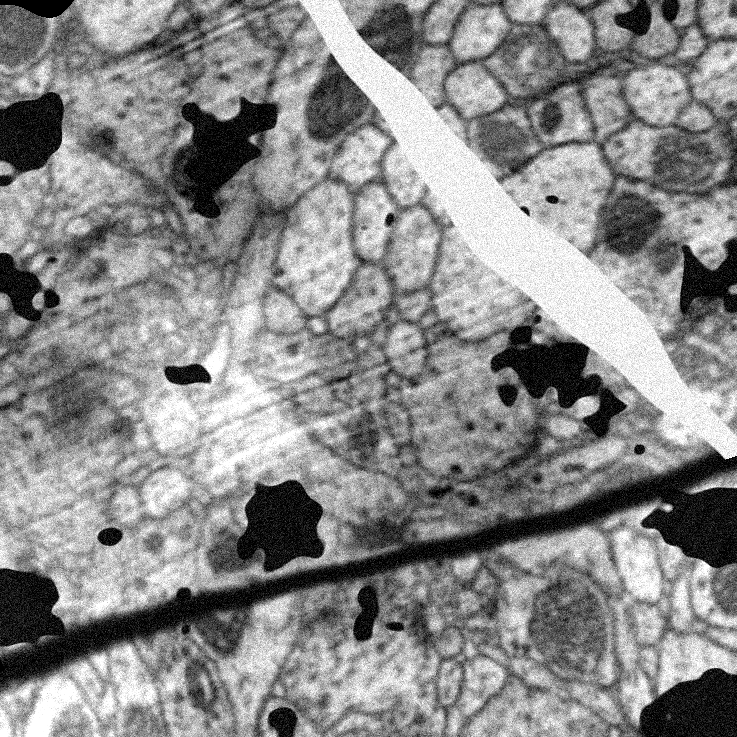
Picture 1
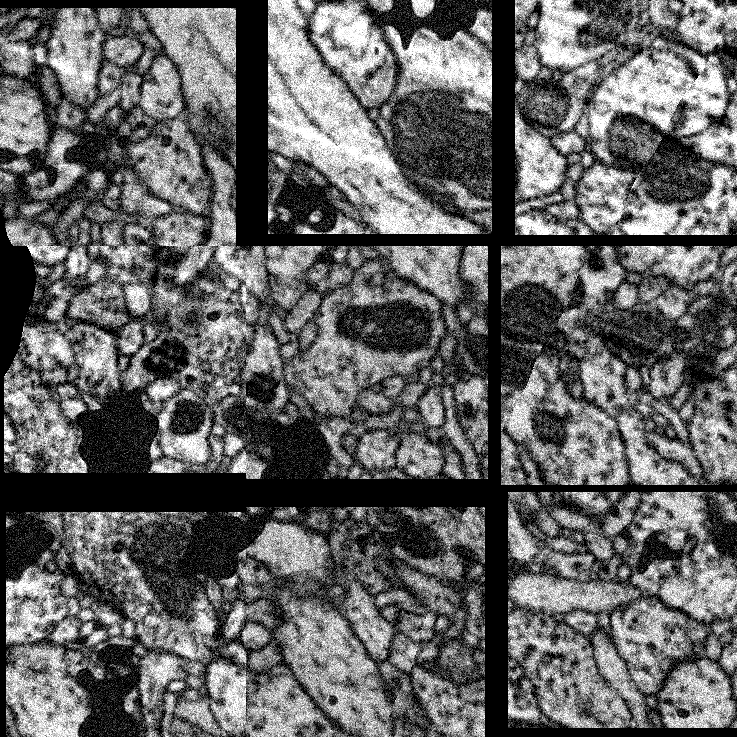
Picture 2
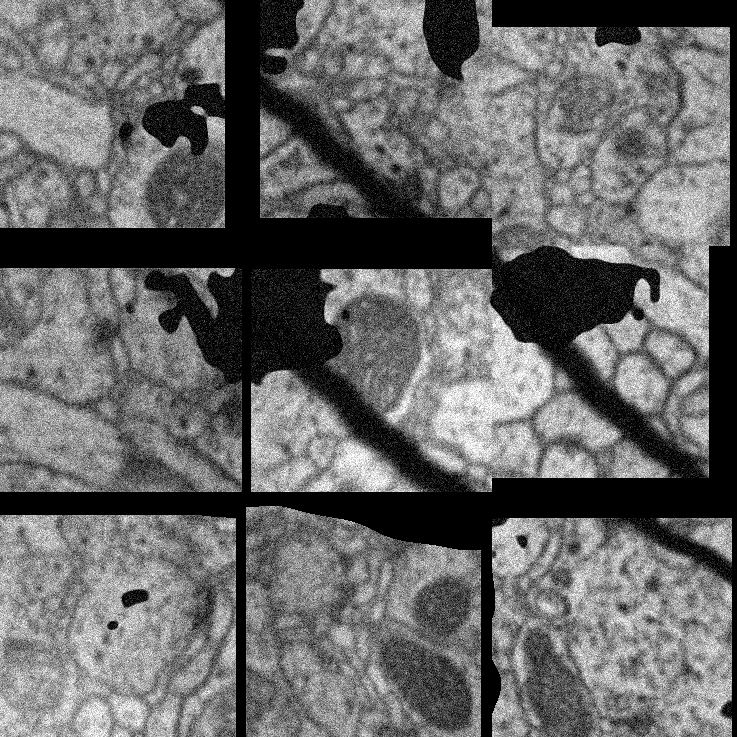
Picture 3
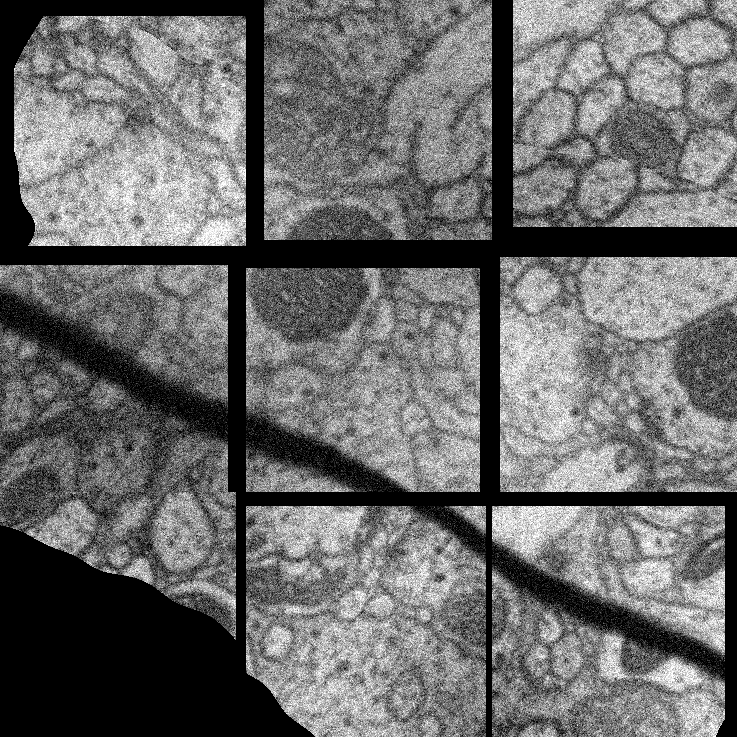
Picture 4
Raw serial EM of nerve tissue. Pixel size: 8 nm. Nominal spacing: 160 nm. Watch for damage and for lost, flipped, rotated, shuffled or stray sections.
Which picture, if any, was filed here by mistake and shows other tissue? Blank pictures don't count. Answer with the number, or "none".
2

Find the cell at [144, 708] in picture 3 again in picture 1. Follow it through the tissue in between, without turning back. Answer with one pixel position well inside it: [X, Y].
[125, 507]

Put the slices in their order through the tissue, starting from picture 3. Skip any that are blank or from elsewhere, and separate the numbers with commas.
3, 4, 1

